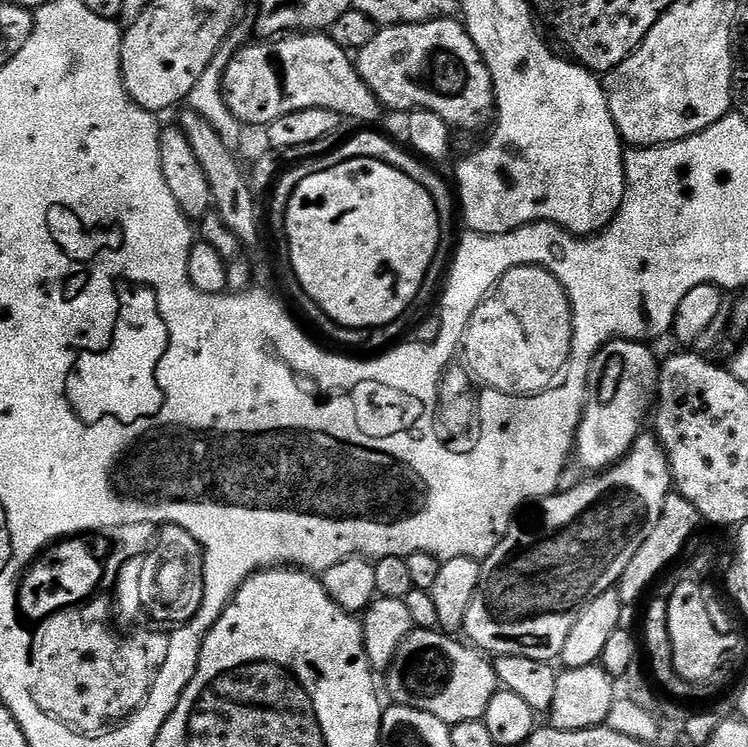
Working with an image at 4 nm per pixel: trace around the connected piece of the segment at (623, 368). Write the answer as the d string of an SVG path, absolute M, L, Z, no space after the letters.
M611 340L603 344L600 353L592 360L592 368L588 372L588 399L584 401L584 413L576 431L574 445L574 460L585 468L585 473L595 474L603 472L625 456L632 448L632 443L642 434L640 428L644 419L649 419L654 408L654 401L658 396L660 383L660 364L651 352L649 345L634 340Z

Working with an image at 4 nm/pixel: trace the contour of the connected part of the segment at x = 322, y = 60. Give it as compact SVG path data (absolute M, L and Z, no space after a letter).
M288 34L267 42L249 43L240 49L225 69L222 85L225 102L244 126L266 126L278 118L286 118L286 114L294 114L294 110L311 108L325 108L338 113L341 118L348 119L349 116L352 120L376 120L382 113L380 99L360 77L353 57L328 34Z

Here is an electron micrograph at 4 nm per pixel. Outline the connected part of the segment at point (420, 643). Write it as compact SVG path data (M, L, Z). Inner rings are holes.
M413 627L412 632L398 646L398 654L394 654L392 665L386 669L388 676L384 684L388 687L389 701L422 710L426 714L434 714L434 718L442 718L449 726L462 722L483 720L486 706L490 706L490 698L498 691L496 670L491 659L485 658L475 647L469 646L463 639L443 631Z

